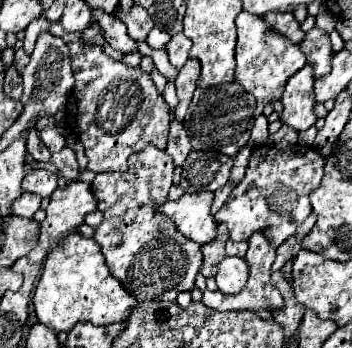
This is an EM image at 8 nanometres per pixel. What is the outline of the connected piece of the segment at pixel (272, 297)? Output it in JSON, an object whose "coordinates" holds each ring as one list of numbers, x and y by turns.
{"coordinates":[[252,234,252,238,248,240,248,252,246,252,246,262,248,262,248,268,250,268,250,276,248,276,248,282,244,286,242,292,238,294,224,294,220,290,216,292,210,292,210,290,204,290,202,294,202,302,208,306,208,308,214,308,214,310,254,310,254,312,260,312,260,310,276,310,284,304,280,292,272,286,270,282,270,266,274,262,274,256,276,256,276,250,270,246,270,242,262,236,262,234]]}

